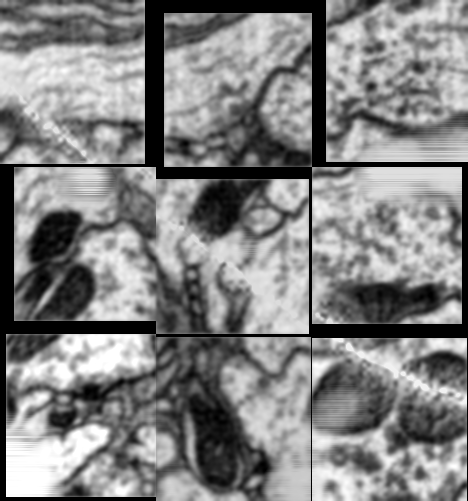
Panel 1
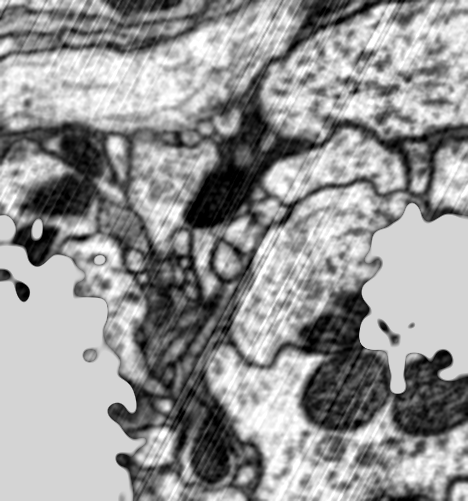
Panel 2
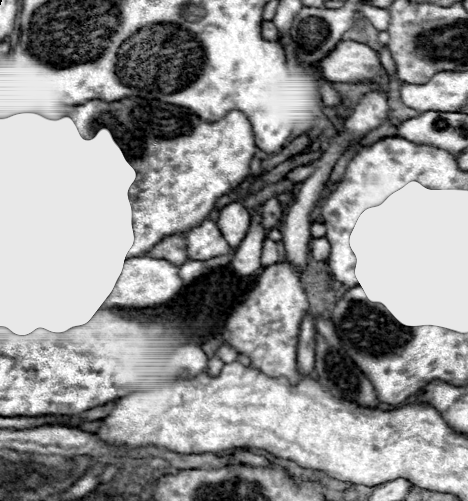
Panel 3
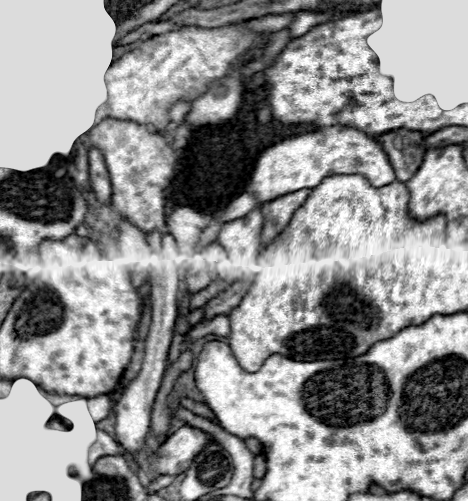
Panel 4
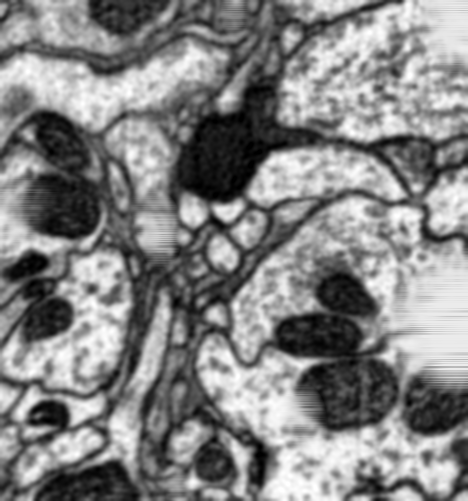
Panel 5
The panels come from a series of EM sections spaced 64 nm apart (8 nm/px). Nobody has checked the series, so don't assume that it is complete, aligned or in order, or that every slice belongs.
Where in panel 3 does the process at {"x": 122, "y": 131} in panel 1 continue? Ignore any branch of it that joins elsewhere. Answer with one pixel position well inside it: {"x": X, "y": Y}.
{"x": 304, "y": 358}

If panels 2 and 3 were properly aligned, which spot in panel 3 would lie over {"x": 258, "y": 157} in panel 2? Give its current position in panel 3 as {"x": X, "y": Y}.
{"x": 170, "y": 310}

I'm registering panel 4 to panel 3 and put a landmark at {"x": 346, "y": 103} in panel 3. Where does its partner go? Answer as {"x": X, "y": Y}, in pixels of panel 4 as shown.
{"x": 160, "y": 414}

